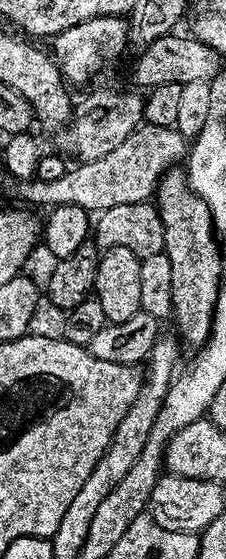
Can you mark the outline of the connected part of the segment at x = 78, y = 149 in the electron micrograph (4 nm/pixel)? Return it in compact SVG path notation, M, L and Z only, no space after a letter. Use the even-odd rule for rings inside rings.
M101 88L98 92L91 93L78 108L76 105L67 127L60 133L60 151L70 157L78 156L76 159L81 162L98 160L105 154L111 154L111 150L115 150L115 146L119 146L123 138L130 136L143 123L145 101L140 95L136 96L136 91L133 92L116 92L113 88Z

